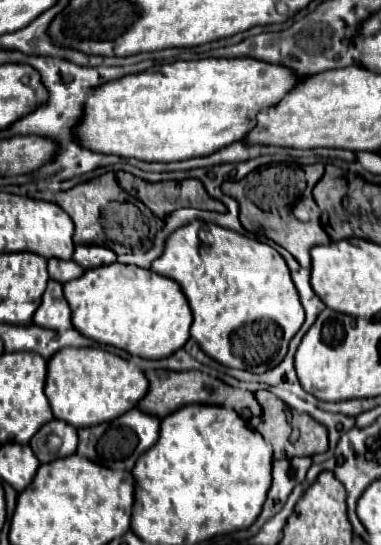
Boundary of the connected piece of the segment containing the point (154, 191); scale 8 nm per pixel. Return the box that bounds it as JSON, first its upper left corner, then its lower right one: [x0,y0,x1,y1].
[117,172,225,218]

